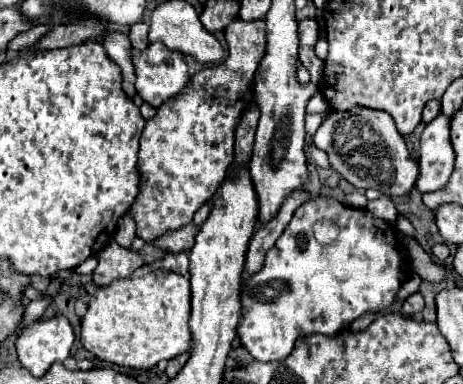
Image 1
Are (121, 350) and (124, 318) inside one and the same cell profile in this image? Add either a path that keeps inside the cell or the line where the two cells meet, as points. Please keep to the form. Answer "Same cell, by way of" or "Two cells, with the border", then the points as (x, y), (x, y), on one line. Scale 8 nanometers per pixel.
Same cell, by way of (122, 350)

